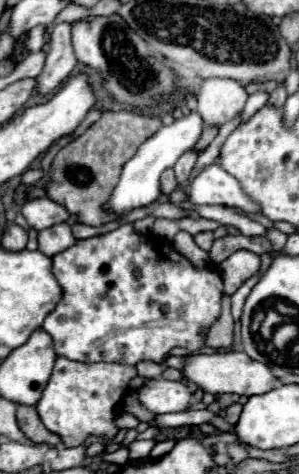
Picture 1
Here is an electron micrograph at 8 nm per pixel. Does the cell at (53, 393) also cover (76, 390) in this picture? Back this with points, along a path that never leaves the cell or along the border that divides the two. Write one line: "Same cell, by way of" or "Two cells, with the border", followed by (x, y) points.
Same cell, by way of (64, 394)

